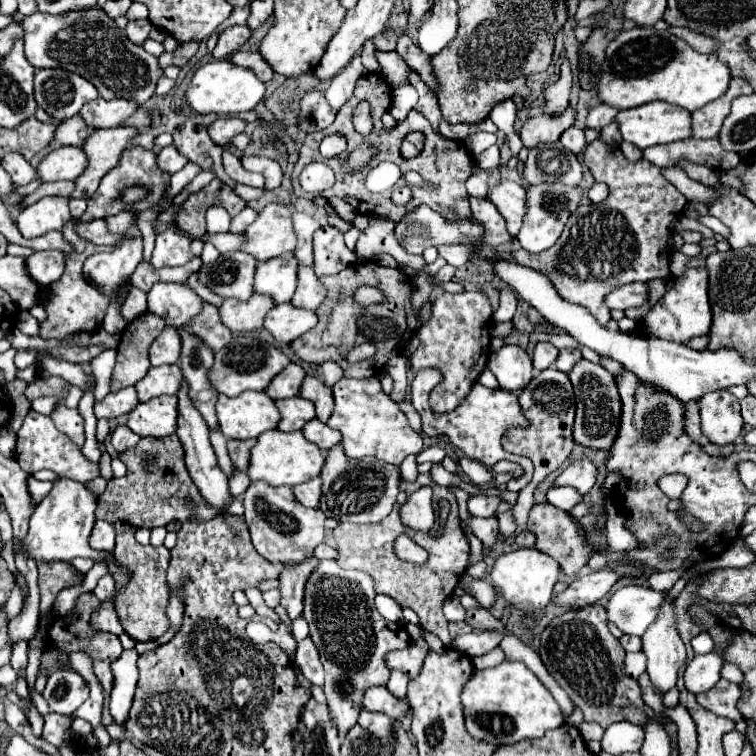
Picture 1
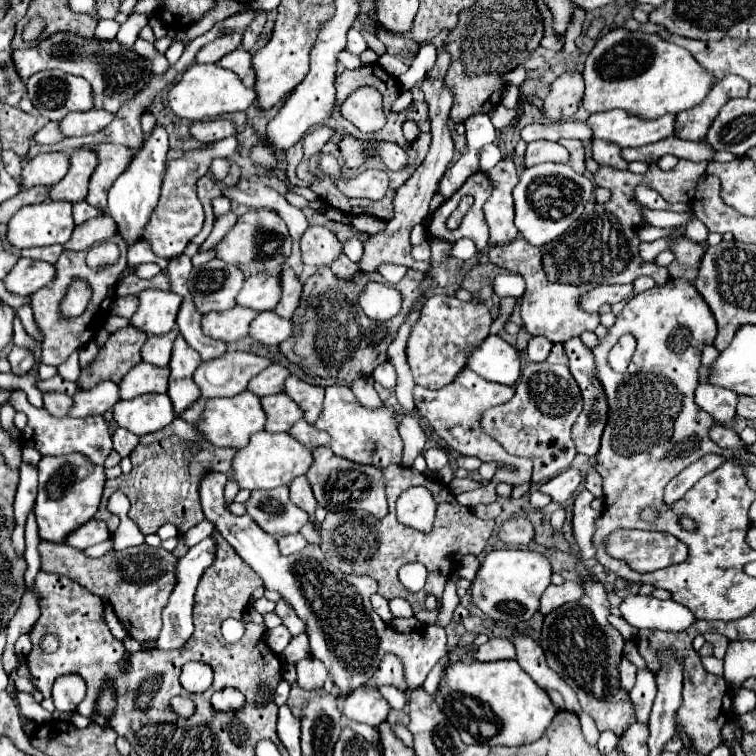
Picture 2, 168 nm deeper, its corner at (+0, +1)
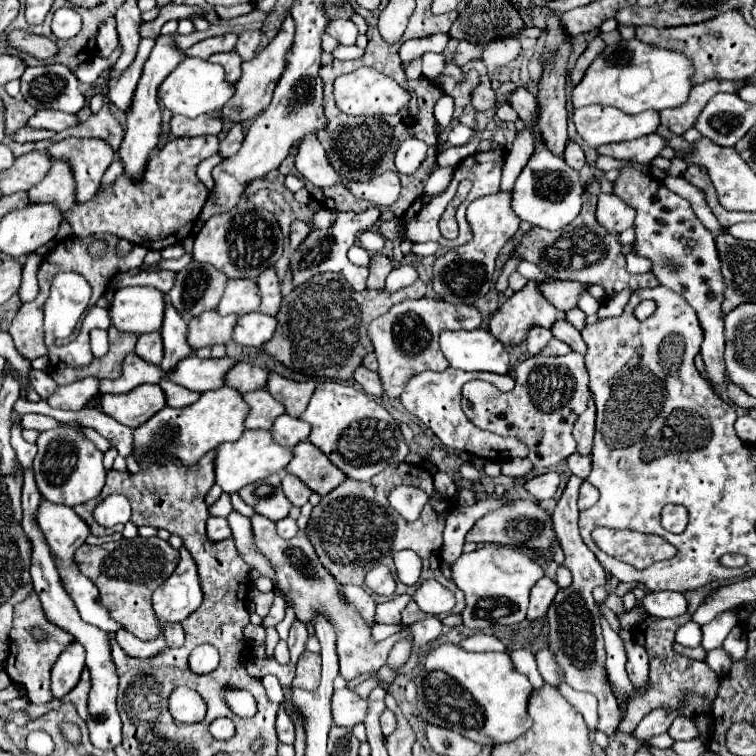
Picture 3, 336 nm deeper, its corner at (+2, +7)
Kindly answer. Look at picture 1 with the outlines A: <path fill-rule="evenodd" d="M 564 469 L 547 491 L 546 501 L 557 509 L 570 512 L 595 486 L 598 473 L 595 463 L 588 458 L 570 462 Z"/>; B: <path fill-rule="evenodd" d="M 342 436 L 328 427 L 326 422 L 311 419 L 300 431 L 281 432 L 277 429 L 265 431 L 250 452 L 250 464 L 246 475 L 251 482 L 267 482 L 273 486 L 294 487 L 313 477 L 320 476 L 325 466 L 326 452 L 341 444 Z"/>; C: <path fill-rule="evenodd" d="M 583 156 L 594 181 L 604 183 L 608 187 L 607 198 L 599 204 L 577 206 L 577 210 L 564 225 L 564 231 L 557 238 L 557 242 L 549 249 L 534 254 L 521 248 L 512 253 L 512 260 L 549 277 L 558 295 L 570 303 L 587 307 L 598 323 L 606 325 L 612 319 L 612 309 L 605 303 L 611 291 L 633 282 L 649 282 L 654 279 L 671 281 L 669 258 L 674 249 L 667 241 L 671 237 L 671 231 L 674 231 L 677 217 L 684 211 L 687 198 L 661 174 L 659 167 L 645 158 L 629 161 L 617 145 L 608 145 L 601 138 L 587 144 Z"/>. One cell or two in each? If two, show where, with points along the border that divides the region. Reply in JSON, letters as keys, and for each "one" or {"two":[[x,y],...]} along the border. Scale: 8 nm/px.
{"A":{"two":[[554,486],[572,486],[583,494]]},"B":{"two":[[302,430],[302,434],[309,441],[314,442],[325,452]]},"C":"one"}

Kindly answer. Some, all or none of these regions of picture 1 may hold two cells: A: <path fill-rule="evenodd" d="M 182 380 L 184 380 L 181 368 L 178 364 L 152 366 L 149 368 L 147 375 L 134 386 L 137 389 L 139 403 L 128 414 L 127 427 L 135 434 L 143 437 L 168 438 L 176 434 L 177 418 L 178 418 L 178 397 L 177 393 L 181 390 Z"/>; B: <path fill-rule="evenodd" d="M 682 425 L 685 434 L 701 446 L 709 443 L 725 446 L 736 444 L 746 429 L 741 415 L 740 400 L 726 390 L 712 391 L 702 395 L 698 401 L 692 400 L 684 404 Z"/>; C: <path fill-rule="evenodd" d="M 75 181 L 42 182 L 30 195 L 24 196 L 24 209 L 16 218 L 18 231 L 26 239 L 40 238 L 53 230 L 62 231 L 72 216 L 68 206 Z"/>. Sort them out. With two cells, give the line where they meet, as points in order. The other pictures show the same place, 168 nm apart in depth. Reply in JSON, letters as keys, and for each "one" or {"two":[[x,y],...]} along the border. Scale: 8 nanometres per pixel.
{"A":{"two":[[175,395],[159,394],[149,400],[139,402]]},"B":{"two":[[697,401],[700,429],[710,442]]},"C":{"two":[[68,198],[60,195],[48,195],[23,206]]}}

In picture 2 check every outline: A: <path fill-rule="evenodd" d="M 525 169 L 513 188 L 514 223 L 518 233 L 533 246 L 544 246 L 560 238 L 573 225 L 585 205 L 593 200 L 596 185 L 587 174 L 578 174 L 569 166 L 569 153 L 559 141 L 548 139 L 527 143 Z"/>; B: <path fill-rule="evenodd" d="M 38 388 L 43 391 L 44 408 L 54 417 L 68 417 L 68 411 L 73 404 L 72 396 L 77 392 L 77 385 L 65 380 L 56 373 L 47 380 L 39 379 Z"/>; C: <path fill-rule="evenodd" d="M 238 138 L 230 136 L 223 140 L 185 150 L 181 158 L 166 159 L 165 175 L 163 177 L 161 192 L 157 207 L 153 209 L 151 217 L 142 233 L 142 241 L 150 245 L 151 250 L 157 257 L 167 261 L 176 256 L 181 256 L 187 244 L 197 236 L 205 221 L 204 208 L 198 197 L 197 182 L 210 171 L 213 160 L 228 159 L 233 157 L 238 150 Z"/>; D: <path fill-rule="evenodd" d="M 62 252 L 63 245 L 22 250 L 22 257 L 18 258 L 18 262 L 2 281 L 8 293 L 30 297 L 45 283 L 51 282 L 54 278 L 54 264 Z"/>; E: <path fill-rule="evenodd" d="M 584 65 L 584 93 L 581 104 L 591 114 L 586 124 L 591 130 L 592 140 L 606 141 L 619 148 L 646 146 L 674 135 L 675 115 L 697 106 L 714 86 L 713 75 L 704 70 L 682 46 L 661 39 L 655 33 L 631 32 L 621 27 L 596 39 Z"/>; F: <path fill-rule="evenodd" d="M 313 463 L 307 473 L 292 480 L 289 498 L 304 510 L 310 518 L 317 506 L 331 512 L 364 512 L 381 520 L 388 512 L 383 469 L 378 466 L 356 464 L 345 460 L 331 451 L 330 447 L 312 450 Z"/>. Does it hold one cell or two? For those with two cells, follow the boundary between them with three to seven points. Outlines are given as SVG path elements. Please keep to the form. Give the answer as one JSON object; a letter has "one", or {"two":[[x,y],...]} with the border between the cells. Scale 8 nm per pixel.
{"A":{"two":[[567,163],[542,161],[526,167]]},"B":{"two":[[44,393],[46,391],[63,391],[71,397]]},"C":"one","D":{"two":[[22,257],[47,261],[53,265]]},"E":{"two":[[591,114],[620,108],[644,120],[653,119],[665,113],[672,113],[674,115]]},"F":{"two":[[303,475],[306,477],[318,505]]}}

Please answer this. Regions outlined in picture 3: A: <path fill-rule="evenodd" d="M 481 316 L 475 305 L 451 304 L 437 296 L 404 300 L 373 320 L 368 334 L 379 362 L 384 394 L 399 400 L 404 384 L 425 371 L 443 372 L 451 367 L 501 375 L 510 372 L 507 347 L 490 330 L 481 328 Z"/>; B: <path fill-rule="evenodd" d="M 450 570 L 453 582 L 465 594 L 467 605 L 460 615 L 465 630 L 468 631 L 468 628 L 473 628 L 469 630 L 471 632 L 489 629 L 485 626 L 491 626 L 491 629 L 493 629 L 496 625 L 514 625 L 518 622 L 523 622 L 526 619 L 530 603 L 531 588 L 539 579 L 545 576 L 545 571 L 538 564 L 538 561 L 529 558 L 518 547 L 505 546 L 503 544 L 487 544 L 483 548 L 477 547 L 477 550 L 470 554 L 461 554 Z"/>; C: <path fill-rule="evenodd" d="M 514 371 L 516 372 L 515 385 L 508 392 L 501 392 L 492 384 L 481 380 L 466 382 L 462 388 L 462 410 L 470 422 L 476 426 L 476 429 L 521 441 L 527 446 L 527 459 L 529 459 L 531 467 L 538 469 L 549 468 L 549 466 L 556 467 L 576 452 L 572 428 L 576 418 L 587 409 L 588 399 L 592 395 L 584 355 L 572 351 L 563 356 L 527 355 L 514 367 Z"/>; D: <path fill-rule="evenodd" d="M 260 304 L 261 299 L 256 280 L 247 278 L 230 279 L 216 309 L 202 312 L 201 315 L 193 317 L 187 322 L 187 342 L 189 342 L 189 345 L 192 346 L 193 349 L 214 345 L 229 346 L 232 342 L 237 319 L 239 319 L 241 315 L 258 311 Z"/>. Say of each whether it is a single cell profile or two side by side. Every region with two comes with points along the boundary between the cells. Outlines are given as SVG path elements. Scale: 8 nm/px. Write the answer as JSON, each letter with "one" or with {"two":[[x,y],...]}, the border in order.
{"A":{"two":[[480,327],[470,330],[445,330],[439,336],[439,347],[450,366]]},"B":"one","C":"one","D":{"two":[[215,309],[222,314],[233,312],[239,317]]}}

